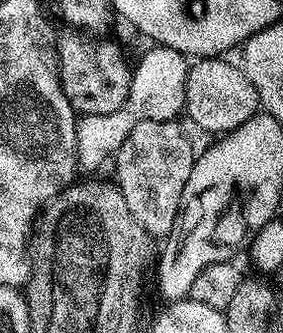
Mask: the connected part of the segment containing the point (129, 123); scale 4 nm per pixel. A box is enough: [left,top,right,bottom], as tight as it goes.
[77,45,189,170]

